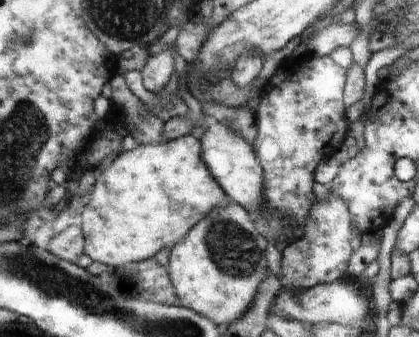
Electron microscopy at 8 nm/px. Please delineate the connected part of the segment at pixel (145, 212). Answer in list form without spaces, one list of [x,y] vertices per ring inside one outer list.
[[[185,135],[165,143],[139,145],[134,150],[123,150],[114,161],[98,172],[96,182],[80,208],[69,203],[54,221],[42,225],[35,232],[32,243],[46,250],[52,238],[78,224],[84,238],[83,254],[110,269],[118,269],[152,259],[164,248],[172,249],[210,210],[225,206],[228,202],[228,196],[203,162],[201,143],[193,135]]]

